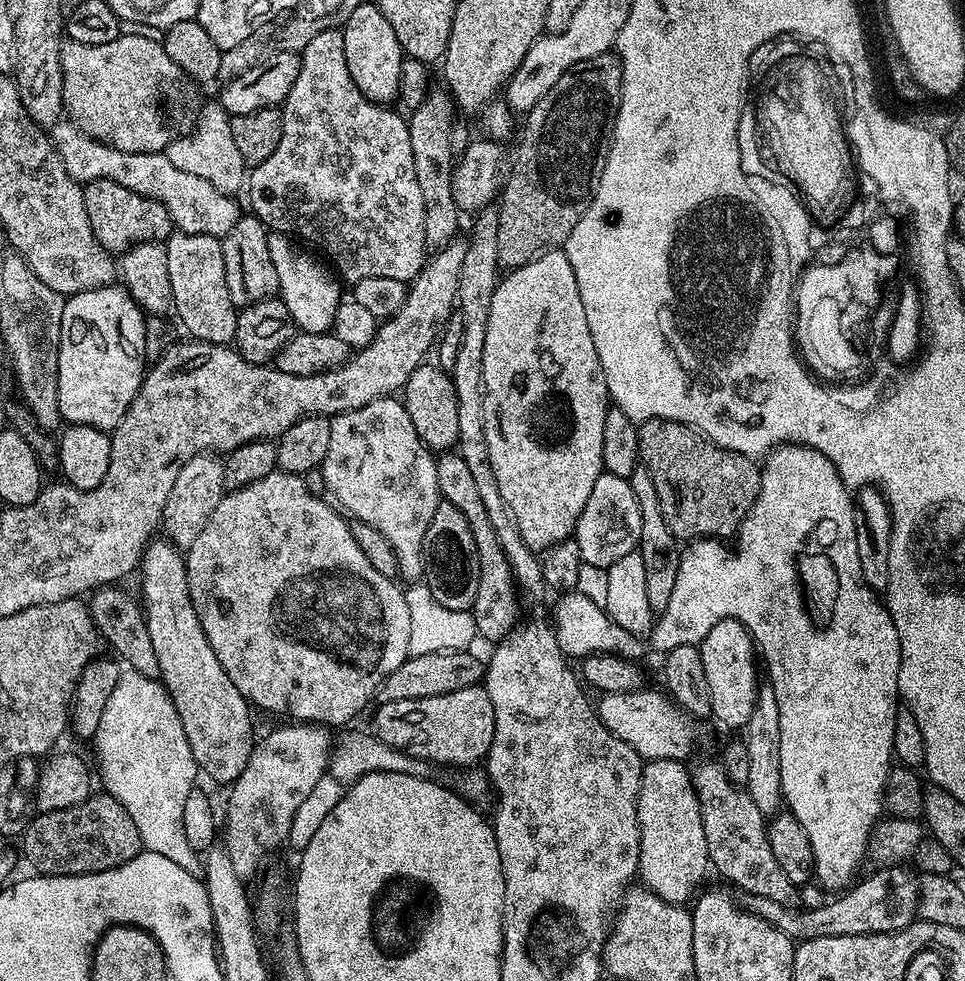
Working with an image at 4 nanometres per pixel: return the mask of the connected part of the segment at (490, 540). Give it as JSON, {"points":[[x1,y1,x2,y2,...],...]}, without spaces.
{"points":[[449,450,443,453,437,459,436,469,438,470,438,486,440,487,441,497,447,503,458,506,458,510,462,510,462,515,470,522,470,534,474,534,474,546,478,546,478,594,474,597,474,606,470,610,476,623,477,633,483,639,485,636,486,639,492,640,491,642,499,642,505,636,512,635,521,619,521,617,519,618,521,597,518,595,516,579,512,577,510,562,506,558,506,554,502,554,502,545,498,542,498,537,494,534,494,525,486,514,486,505,482,503,482,497,480,497,476,483,474,483,474,477,467,468,466,461,460,457,459,451]]}

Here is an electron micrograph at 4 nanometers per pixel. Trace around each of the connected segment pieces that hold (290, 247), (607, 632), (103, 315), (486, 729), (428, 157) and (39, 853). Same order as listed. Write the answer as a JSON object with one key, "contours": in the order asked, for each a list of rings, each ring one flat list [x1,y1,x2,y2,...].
{"contours":[[[272,234,268,241,270,258,274,258,274,270,278,270,278,296,283,300,286,310,290,310,290,318,294,318,297,329,309,334,329,331,342,299,341,281,331,271,328,273,310,253,303,252,299,248,301,245,294,242,293,237,287,234]],[[569,590,559,597,556,609,550,617,554,625,558,646,569,658,583,658,585,656,599,656,601,652,608,652,633,662,639,661,644,652,644,640,627,632,623,626,617,624,599,603,596,604,581,590]],[[123,286,86,290,65,299,58,354,58,410,68,424,94,426,111,433,118,422,122,422,130,402,134,402,138,394,146,371,145,315,144,309]],[[483,687,463,688,454,690,451,696,431,696,430,698,406,698,406,702,386,702,379,705,378,710,372,716,371,731,379,736,386,746,402,748,414,758,427,760,429,764,453,764,456,770,464,770,469,766,485,759,486,753,492,745,494,734,494,714,490,706,490,698,485,696]],[[429,91,422,106,411,109,407,117,410,130,410,147,414,150,414,178,422,189,424,203,424,242,429,249,439,250,457,239,462,213,454,198,452,170,458,156,451,150,450,136,454,123,454,105,447,91]],[[107,792,95,793,78,806,40,812,22,834,32,870,45,876,84,876,125,864,144,850,134,818]]]}

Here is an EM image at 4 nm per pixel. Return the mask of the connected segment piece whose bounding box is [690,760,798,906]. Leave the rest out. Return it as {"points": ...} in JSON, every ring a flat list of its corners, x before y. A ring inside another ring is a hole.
{"points":[[712,760,691,765,692,785,702,810,702,830,706,830,706,846,711,867,716,868,740,892,770,898,770,902,795,905,797,885,786,878,782,866,770,850,766,813,758,810,750,794,728,777,727,771]]}

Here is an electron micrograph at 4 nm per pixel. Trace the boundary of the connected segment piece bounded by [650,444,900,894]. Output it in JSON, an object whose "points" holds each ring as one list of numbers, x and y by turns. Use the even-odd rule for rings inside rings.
{"points":[[779,444,763,457,760,470,760,493,749,510,748,517,740,523,740,531,735,537,736,552,728,552,727,543,719,539,693,540,680,553,678,562,678,578,674,582,674,591,666,610,662,610,654,620,650,629,652,644,666,654,674,650,674,646,683,644,700,645,710,634,710,629,717,620,737,620,752,636,753,645,758,649,759,659,768,667,767,683,774,690,774,699,778,701,778,734,780,735,780,769,782,782,780,794,787,811,798,818,802,830,806,830,806,838,810,838,810,850,814,850,815,883,829,888,832,894,847,889,857,879,856,871,860,863,869,855,868,839,885,811,884,787,888,781,888,769,893,767,894,757,894,718,898,707,900,687,898,686,898,670,900,669,900,643,898,630,894,630,894,622,888,613,888,605,870,586,864,584,862,566,858,563,858,534,856,533,856,506,853,493,842,482,838,470,832,464,832,456,819,448,808,448,804,444]]}

